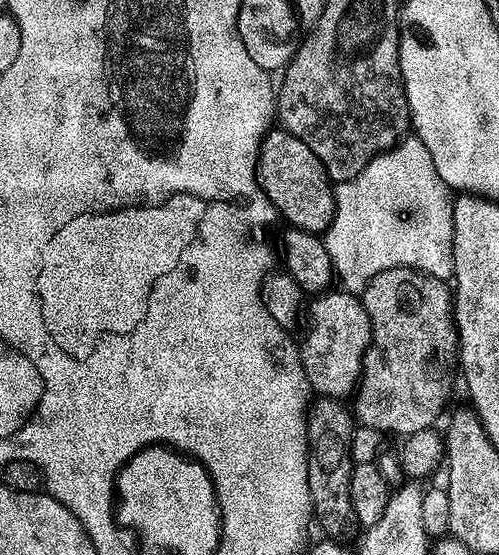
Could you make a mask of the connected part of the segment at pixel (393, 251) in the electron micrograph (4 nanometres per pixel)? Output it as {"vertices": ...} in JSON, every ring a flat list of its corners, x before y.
{"vertices":[[415,134,406,135,401,143,385,152,381,152,376,158,372,159,366,167,351,180,338,181,334,185,334,196,336,198,335,214,332,216,331,226,323,234,327,252,331,258,334,275,346,291,359,294,375,275,383,270,395,269,398,267,415,268,418,272,426,272,428,276,433,276,439,280,446,281,453,275,454,270,454,210,453,200,451,199,450,189,445,187,443,178,439,178,439,170,435,170,435,162,431,162,431,152,427,146]]}

